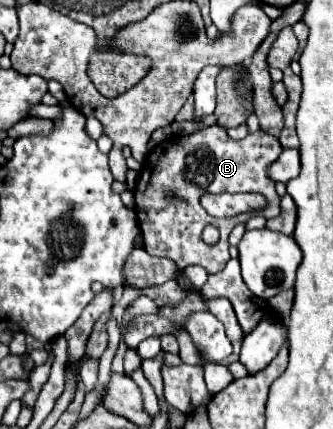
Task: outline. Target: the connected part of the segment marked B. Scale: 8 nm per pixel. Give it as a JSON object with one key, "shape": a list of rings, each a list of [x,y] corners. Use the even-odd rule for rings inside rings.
{"shape":[[[219,125],[205,127],[193,135],[165,139],[159,145],[155,145],[143,163],[135,189],[135,211],[143,233],[145,251],[155,257],[171,259],[177,265],[177,269],[199,265],[207,269],[207,273],[221,271],[229,261],[227,237],[231,229],[237,223],[247,221],[251,213],[235,215],[229,219],[211,217],[199,203],[201,195],[223,191],[259,193],[267,199],[267,205],[259,214],[265,219],[276,217],[279,213],[279,195],[275,191],[275,183],[267,175],[267,169],[279,159],[281,151],[283,147],[279,139],[261,129],[247,135],[241,141],[235,141]],[[165,195],[173,195],[175,205],[165,205]],[[209,223],[217,225],[221,231],[221,239],[213,247],[201,241],[201,231]]]}

